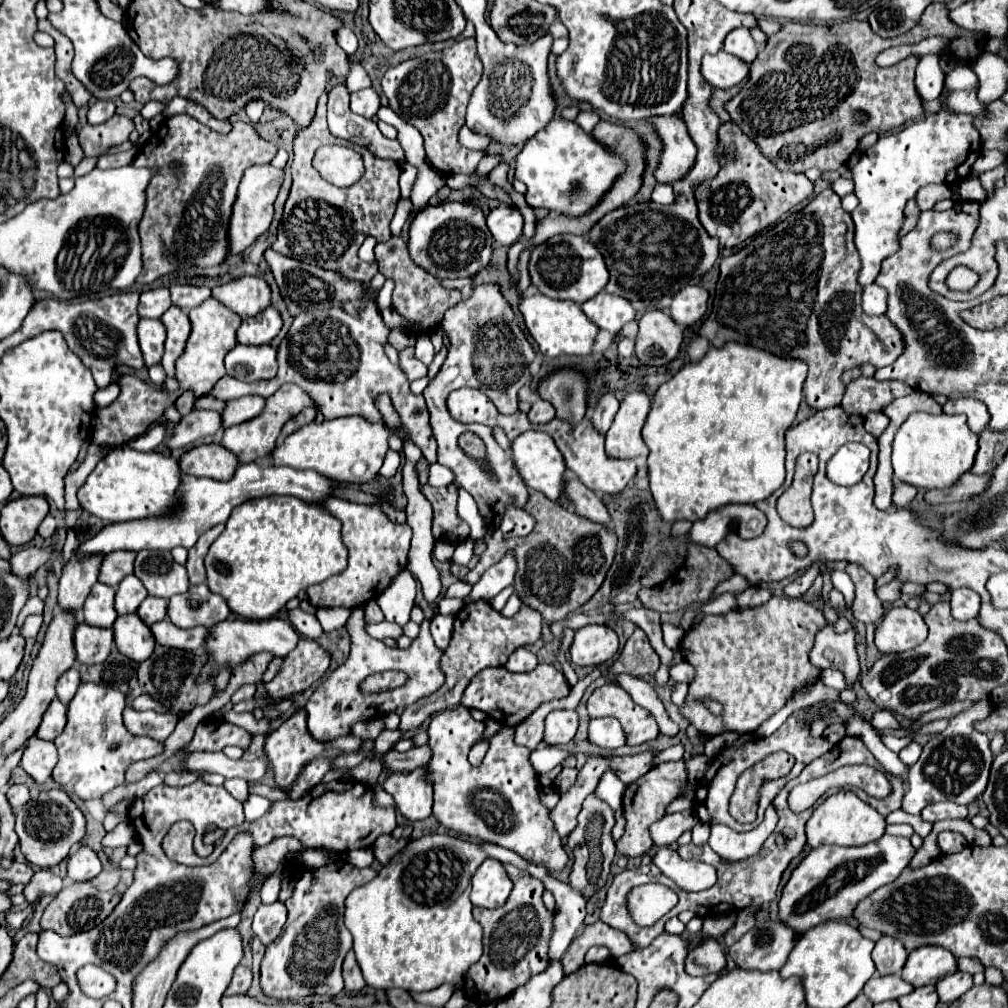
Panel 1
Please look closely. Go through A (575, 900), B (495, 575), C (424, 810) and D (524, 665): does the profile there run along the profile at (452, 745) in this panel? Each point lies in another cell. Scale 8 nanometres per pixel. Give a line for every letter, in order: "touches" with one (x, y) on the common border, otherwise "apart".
A: touches (514, 852)
B: apart
C: touches (432, 788)
D: apart

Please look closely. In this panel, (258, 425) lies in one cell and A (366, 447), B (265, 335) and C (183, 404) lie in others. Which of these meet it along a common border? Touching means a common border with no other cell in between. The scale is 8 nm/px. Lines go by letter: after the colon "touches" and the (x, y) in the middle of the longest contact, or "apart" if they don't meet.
A: touches (275, 448)
B: apart
C: apart

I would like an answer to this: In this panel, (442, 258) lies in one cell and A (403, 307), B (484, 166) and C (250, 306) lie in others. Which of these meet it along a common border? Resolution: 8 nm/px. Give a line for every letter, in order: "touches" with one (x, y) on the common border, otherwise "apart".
A: touches (418, 264)
B: apart
C: apart

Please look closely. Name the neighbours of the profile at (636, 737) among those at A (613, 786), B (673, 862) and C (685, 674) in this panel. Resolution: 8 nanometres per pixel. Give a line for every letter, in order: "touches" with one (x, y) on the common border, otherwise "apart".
A: apart
B: apart
C: apart

